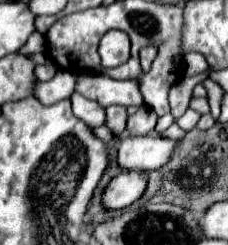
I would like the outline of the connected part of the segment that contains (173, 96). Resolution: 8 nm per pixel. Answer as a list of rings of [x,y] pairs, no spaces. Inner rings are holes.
[[[210,70],[193,77],[183,77],[175,85],[176,87],[170,89],[168,99],[171,107],[171,114],[174,117],[174,123],[176,122],[176,119],[184,114],[185,104],[183,103],[187,103],[188,109],[194,87],[203,82],[203,80],[208,77],[209,73]]]

